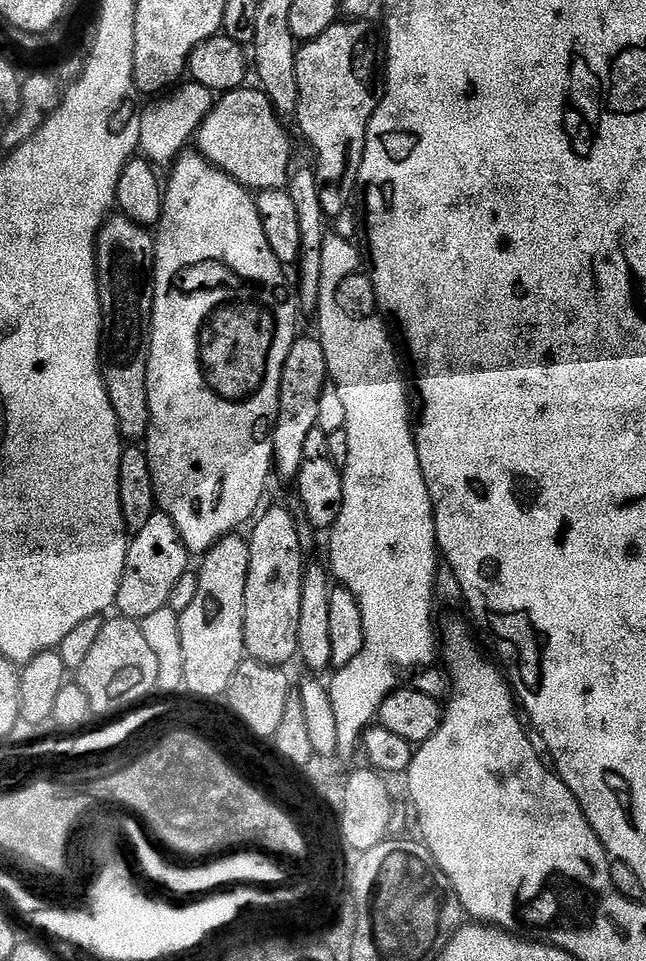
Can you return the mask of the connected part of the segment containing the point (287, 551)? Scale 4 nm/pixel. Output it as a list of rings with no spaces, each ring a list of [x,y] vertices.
[[[278,506],[266,512],[251,525],[252,536],[248,540],[250,570],[246,578],[244,650],[259,664],[284,666],[287,660],[297,659],[298,614],[302,610],[306,557],[298,542],[294,518],[287,509]]]

